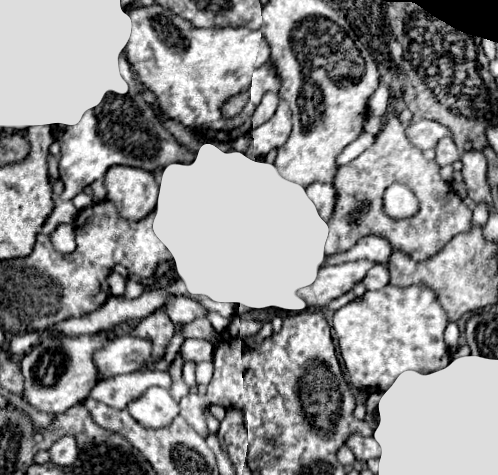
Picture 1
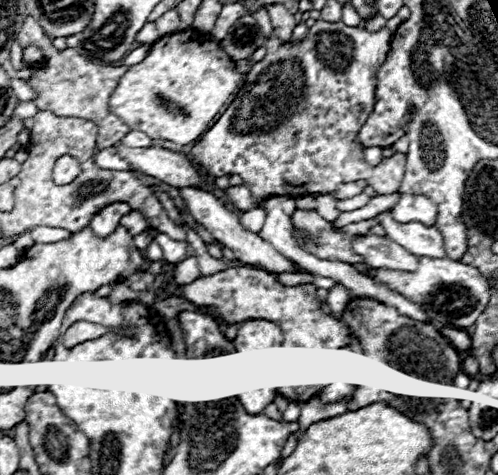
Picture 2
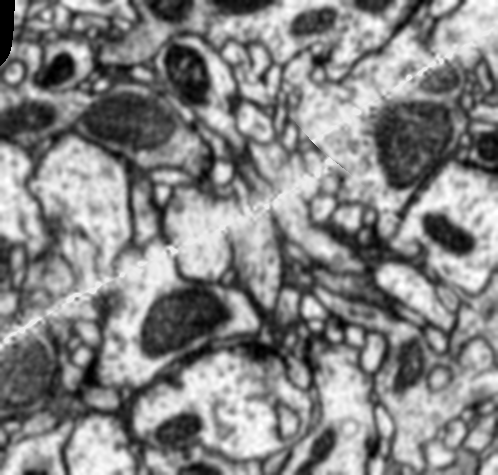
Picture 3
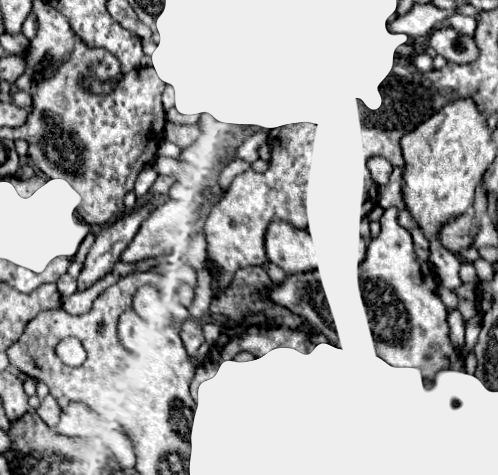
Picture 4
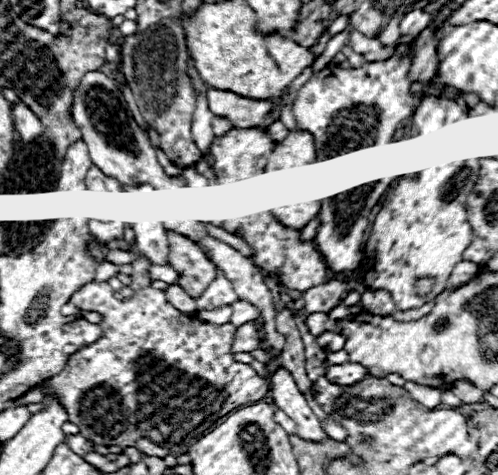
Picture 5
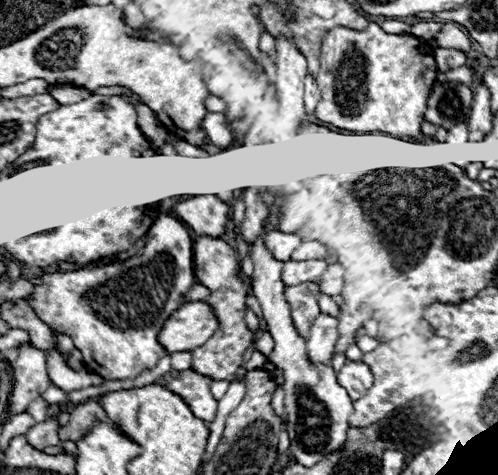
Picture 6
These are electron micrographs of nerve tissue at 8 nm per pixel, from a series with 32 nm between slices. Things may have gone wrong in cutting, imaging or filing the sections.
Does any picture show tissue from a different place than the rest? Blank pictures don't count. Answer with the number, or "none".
none

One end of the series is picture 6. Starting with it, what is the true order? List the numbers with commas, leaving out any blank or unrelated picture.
6, 5, 3, 2, 1, 4

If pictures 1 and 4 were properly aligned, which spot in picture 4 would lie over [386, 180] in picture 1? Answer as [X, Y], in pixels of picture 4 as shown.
[89, 366]

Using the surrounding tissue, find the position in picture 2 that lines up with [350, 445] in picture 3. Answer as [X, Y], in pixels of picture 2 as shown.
[38, 279]

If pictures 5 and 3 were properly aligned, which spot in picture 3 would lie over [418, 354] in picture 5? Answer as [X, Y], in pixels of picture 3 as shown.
[349, 420]

